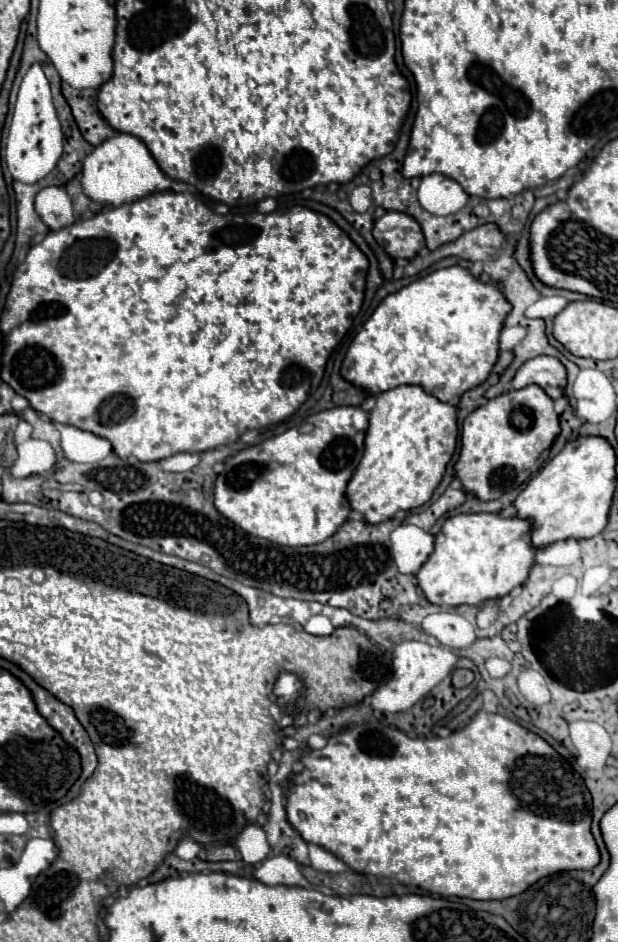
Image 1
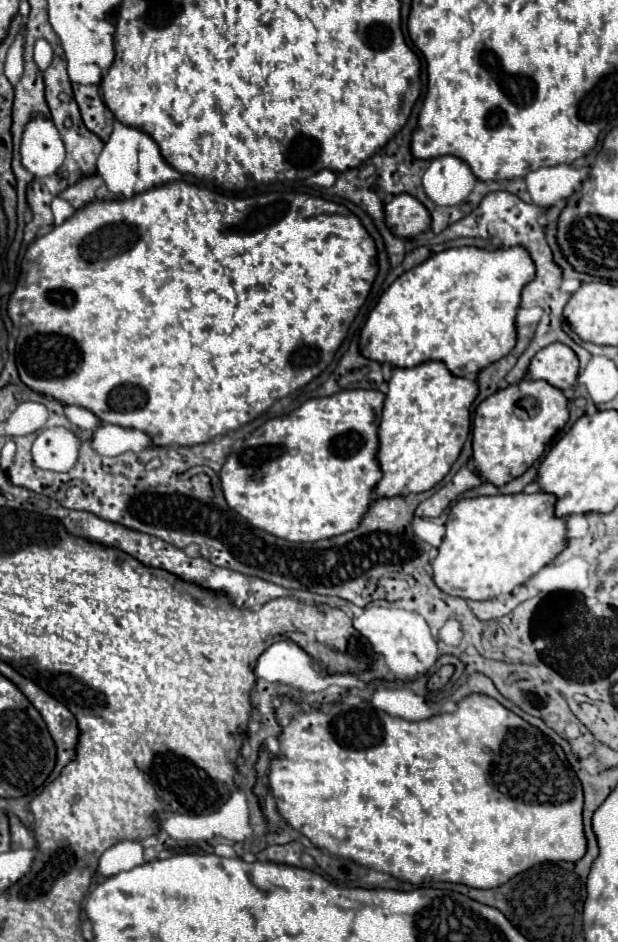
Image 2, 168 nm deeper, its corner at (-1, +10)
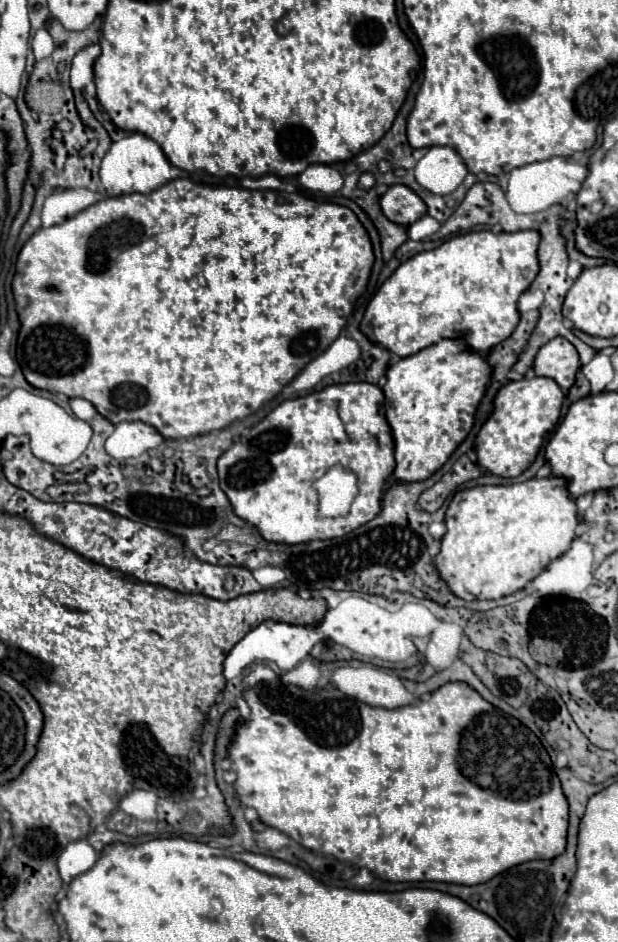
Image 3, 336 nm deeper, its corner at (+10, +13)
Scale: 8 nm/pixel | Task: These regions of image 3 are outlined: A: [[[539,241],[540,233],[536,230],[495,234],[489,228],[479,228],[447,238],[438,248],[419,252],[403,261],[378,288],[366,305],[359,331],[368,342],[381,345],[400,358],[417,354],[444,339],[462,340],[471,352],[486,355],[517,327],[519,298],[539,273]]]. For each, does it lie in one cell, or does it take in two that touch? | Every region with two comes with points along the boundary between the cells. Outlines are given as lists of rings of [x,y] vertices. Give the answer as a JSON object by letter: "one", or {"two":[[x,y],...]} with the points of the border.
{"A":"one"}

